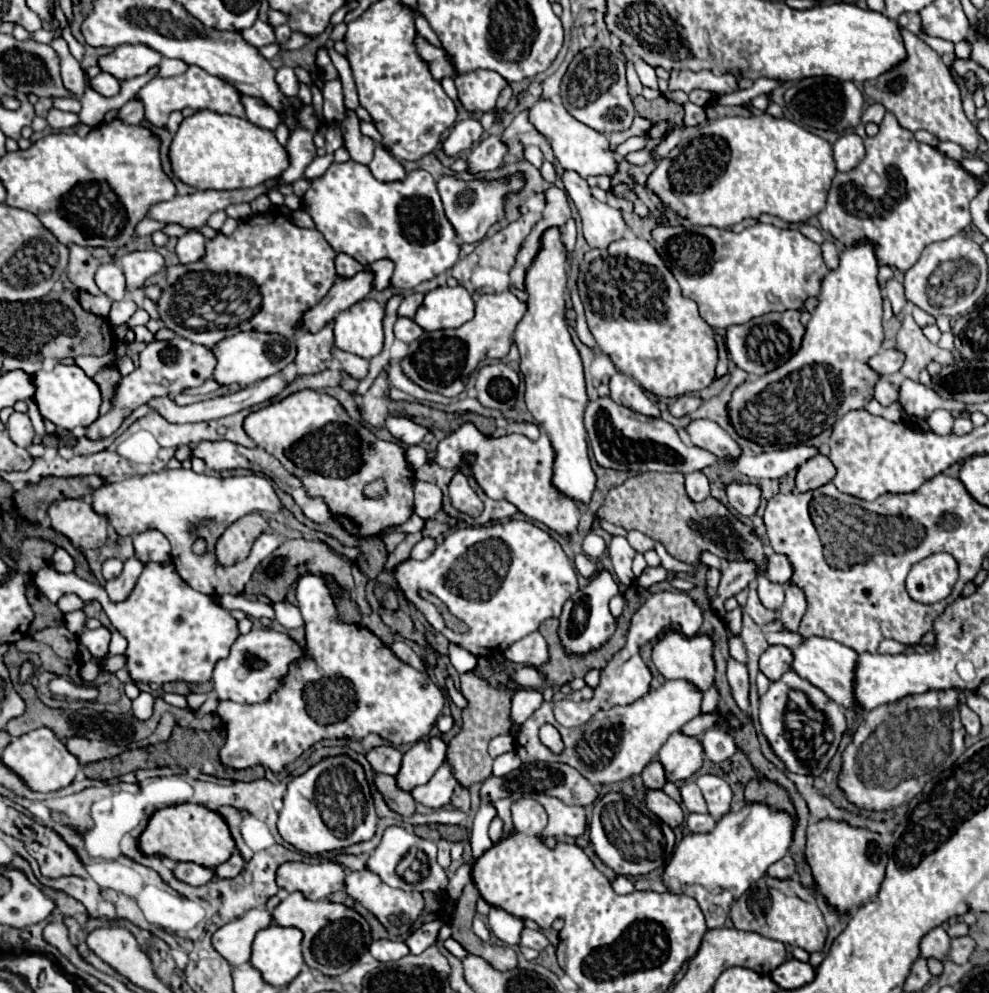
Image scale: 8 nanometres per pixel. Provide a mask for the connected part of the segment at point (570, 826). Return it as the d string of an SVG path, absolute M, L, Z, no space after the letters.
M544 795L546 796L546 804L542 805L548 814L548 826L542 832L544 838L546 836L574 836L574 838L578 838L586 832L586 812L582 806L568 806L556 797Z

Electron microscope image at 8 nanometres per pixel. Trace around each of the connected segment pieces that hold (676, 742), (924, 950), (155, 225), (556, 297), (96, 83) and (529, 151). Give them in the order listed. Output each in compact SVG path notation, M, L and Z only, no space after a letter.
M674 732L660 748L658 760L664 764L666 778L670 782L688 780L694 776L704 762L704 748L700 738Z
M942 926L932 928L928 934L922 936L920 940L920 954L924 958L938 958L944 960L950 952L950 936Z
M144 218L142 222L138 222L138 226L136 226L136 230L134 230L134 236L148 236L148 234L152 234L152 232L156 232L156 230L162 230L164 228L164 224L160 224L160 222L150 222L148 218Z
M548 230L542 236L542 250L538 252L538 258L526 272L528 312L516 326L514 342L520 350L520 372L524 374L526 382L526 406L538 426L548 434L556 454L552 466L552 484L558 492L576 504L588 504L596 488L596 474L588 458L586 428L582 424L582 416L588 404L584 368L580 352L568 332L568 324L564 322L566 280L568 264L560 242L560 230Z
M100 72L98 76L92 78L92 88L102 96L116 96L120 92L120 80L114 78L112 74Z
M526 144L524 146L524 158L528 160L528 162L532 162L536 168L542 164L542 152L540 152L540 148L538 146L532 146L532 144Z

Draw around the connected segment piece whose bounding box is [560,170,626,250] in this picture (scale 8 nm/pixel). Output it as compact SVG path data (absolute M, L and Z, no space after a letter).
M564 170L560 174L560 180L570 196L570 200L576 204L580 218L582 218L582 232L590 248L600 248L604 250L610 242L620 240L626 224L622 220L620 210L610 208L608 204L592 198L590 186L586 180L574 172L574 170Z

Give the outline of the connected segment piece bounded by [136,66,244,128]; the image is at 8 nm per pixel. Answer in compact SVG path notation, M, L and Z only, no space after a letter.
M190 66L184 74L172 76L172 78L158 78L156 76L136 96L142 98L142 102L146 104L146 122L157 128L166 127L170 112L184 110L184 108L192 108L194 112L212 110L216 114L230 114L230 116L240 116L240 118L244 116L242 104L238 102L240 94L234 90L234 86L230 86L222 78L206 74L198 66Z

